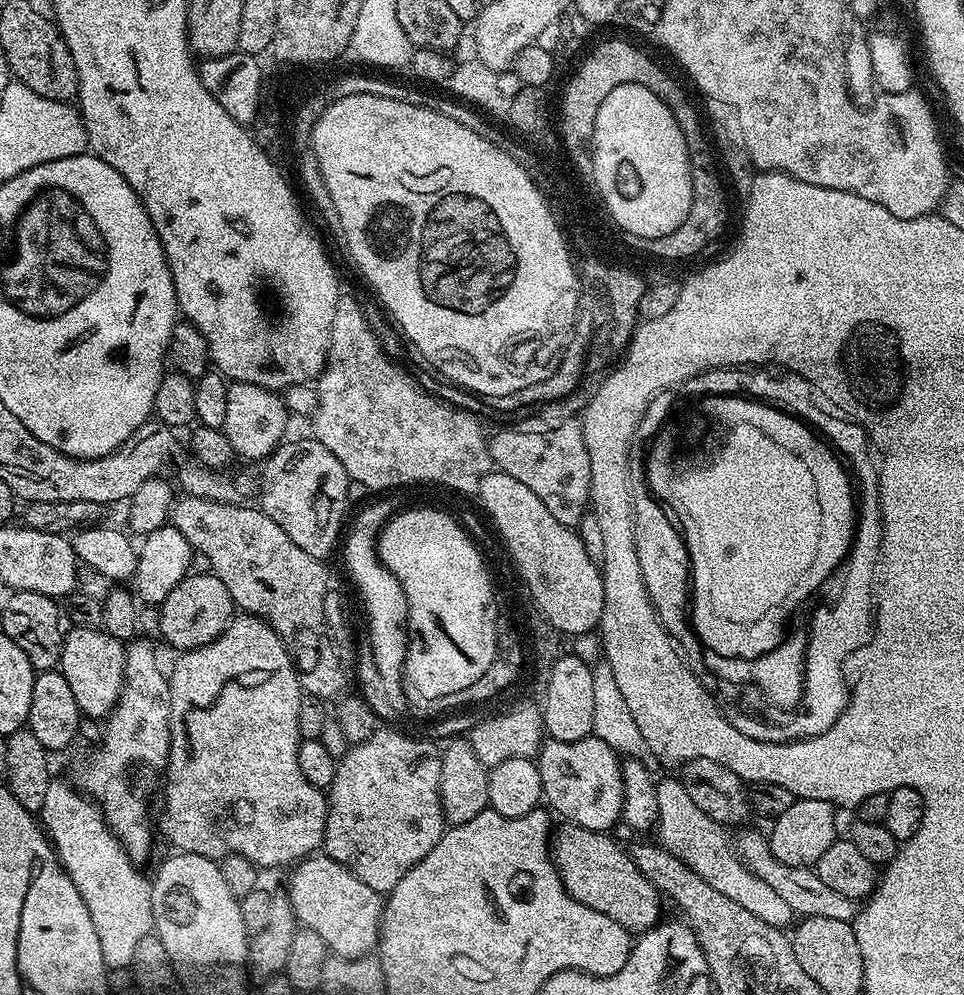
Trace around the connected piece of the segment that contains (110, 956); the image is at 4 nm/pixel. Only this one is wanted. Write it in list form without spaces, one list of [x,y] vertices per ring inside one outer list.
[[[60,778],[52,779],[38,819],[56,849],[61,866],[70,874],[70,882],[78,886],[78,894],[82,894],[82,902],[90,910],[105,965],[109,969],[127,969],[138,942],[154,928],[152,881],[140,873],[141,865],[130,858],[120,839],[112,833],[99,804],[72,784]]]

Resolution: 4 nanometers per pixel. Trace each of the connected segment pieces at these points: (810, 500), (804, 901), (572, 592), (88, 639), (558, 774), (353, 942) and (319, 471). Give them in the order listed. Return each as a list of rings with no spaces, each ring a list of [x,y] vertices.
[[[751,398],[745,404],[736,404],[736,400],[724,400],[724,404],[720,404],[720,408],[712,408],[712,412],[720,412],[720,416],[724,416],[724,420],[728,420],[728,412],[732,412],[732,428],[716,428],[716,432],[712,432],[712,436],[708,436],[708,444],[704,444],[704,452],[700,452],[700,456],[691,456],[690,458],[680,458],[672,452],[672,444],[668,444],[668,436],[664,436],[664,440],[657,440],[660,444],[656,453],[653,453],[652,460],[644,464],[643,481],[648,484],[653,500],[659,507],[664,509],[660,512],[664,516],[666,522],[676,522],[675,529],[683,531],[684,541],[690,550],[687,558],[687,564],[690,571],[690,600],[692,596],[692,605],[690,611],[692,613],[692,630],[697,641],[700,640],[709,649],[707,650],[714,656],[734,656],[737,658],[751,658],[753,656],[761,656],[770,650],[774,650],[784,640],[786,633],[789,631],[788,619],[796,612],[796,607],[831,574],[832,571],[839,569],[845,563],[846,557],[852,546],[852,538],[854,535],[854,500],[852,504],[852,490],[854,494],[854,484],[848,481],[848,476],[844,473],[844,468],[840,465],[841,457],[837,455],[832,448],[827,448],[821,444],[816,444],[816,440],[812,440],[812,436],[808,436],[808,432],[804,432],[804,428],[800,428],[800,424],[792,424],[792,420],[784,420],[784,416],[776,416],[776,412],[764,412],[764,408],[756,408]]]
[[[747,828],[740,830],[745,830],[745,832],[735,833],[736,851],[740,853],[741,860],[752,871],[766,882],[770,882],[770,886],[774,886],[774,890],[778,890],[778,894],[782,894],[782,898],[786,898],[793,913],[799,914],[801,917],[838,918],[838,922],[855,920],[858,911],[857,901],[846,898],[846,894],[838,894],[838,890],[832,889],[831,886],[826,886],[826,882],[822,882],[822,878],[812,868],[788,866],[786,862],[778,862],[778,858],[770,850],[767,835],[763,831],[760,833],[755,832],[752,828]]]
[[[489,470],[480,479],[478,499],[484,503],[483,511],[495,517],[501,531],[515,552],[524,575],[531,581],[533,602],[543,607],[541,614],[552,624],[556,632],[568,636],[580,636],[599,625],[604,609],[604,578],[601,565],[595,564],[586,554],[586,546],[580,540],[579,531],[562,526],[546,506],[530,490],[530,486],[510,478],[510,474]]]
[[[69,627],[64,634],[64,645],[60,651],[58,671],[70,682],[74,702],[78,702],[85,717],[107,717],[116,704],[124,685],[124,650],[125,645],[113,638],[103,627]]]
[[[594,735],[574,742],[548,738],[540,746],[538,763],[549,809],[557,808],[565,821],[586,830],[611,833],[624,815],[624,770],[614,749]]]
[[[326,854],[305,856],[292,870],[286,894],[297,921],[305,928],[318,930],[333,953],[360,958],[379,945],[385,902],[381,889],[366,886],[346,865]]]
[[[289,439],[263,461],[264,473],[258,476],[258,507],[286,530],[290,542],[295,542],[314,559],[327,561],[328,555],[337,551],[342,536],[340,523],[344,520],[344,511],[350,508],[349,478],[342,462],[338,462],[322,442],[307,439]]]

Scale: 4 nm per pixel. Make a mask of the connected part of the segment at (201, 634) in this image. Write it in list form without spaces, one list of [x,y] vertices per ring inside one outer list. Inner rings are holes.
[[[193,571],[184,577],[170,594],[158,605],[160,612],[160,632],[164,640],[177,650],[204,647],[218,639],[234,619],[234,605],[226,586],[211,571]]]

